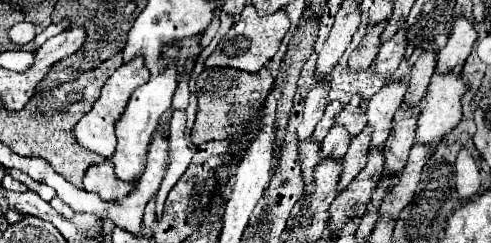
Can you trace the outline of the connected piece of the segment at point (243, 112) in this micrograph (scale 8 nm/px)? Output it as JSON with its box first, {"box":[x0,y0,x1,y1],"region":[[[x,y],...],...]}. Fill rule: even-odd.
{"box":[192,67,274,145],"region":[[[266,67],[258,73],[244,73],[240,69],[204,69],[196,79],[198,113],[192,127],[192,143],[200,145],[212,139],[232,139],[236,133],[244,131],[266,101],[272,83],[274,79]]]}

